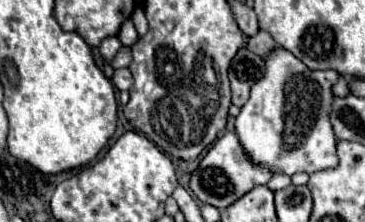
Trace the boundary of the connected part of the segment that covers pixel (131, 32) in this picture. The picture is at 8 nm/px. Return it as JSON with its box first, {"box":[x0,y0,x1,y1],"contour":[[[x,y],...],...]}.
{"box":[119,20,137,46],"contour":[[[125,20],[125,24],[121,26],[121,30],[119,30],[119,40],[123,42],[123,44],[127,44],[127,46],[133,46],[135,42],[137,42],[137,32],[135,32],[135,28],[133,28],[133,22],[131,20]]]}

